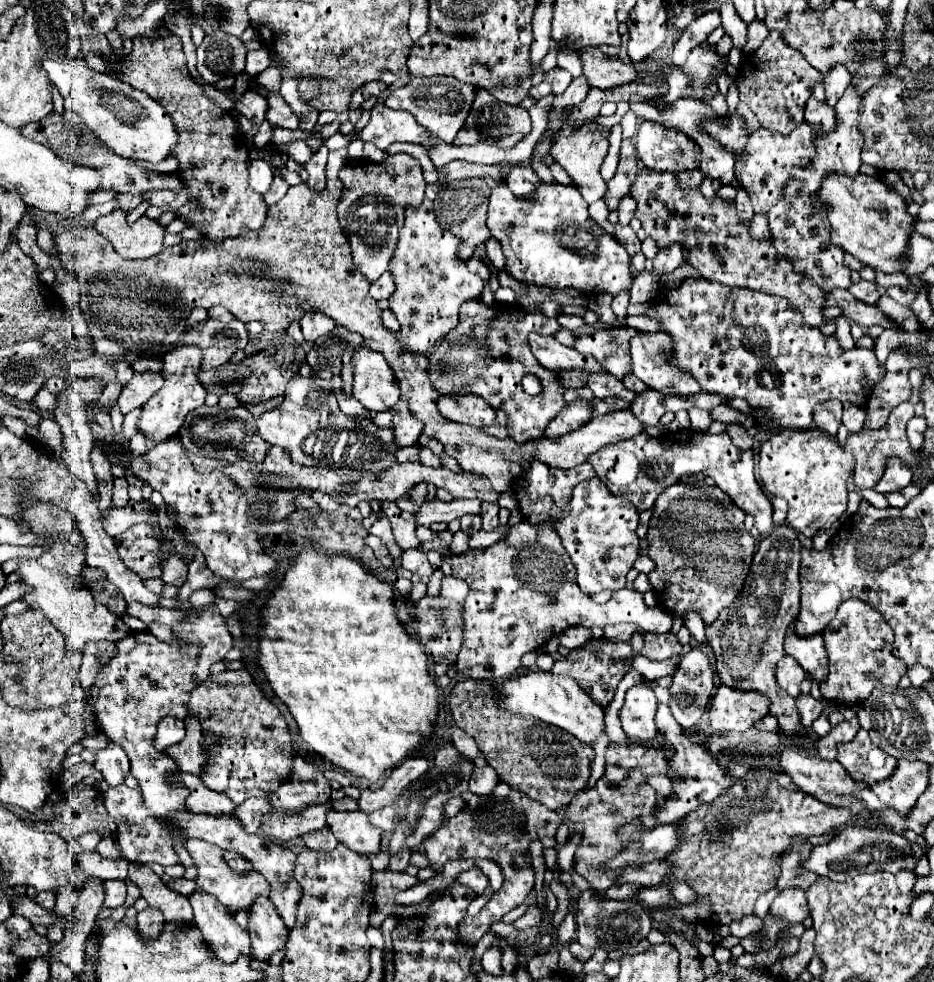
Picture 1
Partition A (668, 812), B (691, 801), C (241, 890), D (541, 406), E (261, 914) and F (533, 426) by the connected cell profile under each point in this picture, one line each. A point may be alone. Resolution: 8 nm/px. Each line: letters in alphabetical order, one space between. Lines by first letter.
A B
C
D F
E

